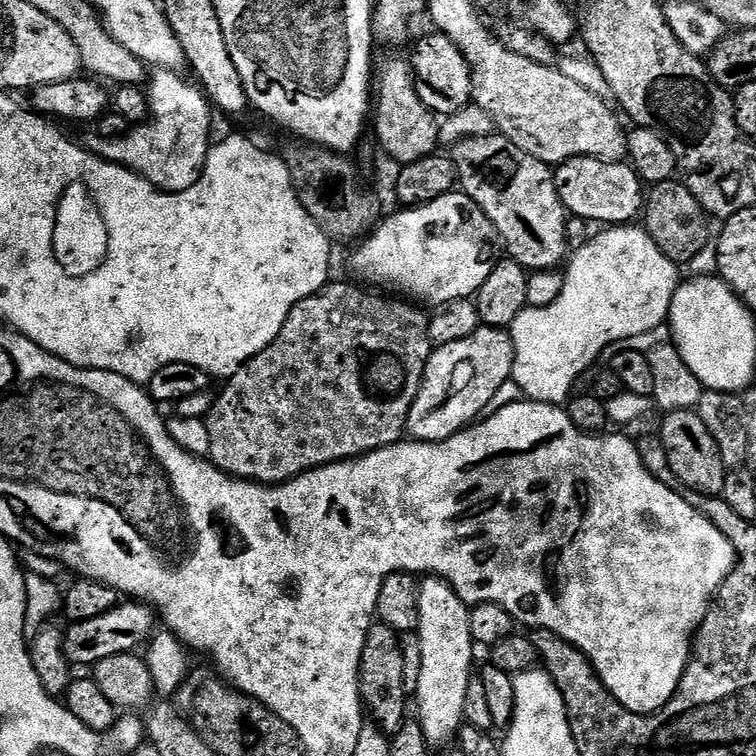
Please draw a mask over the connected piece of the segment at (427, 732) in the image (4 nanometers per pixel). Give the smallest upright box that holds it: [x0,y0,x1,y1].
[414,576,474,746]

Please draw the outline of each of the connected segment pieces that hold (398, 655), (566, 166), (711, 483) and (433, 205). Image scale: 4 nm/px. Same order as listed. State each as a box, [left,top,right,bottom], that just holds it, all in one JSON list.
[[360,622,410,734],[555,156,646,226],[662,411,728,497],[352,190,498,306]]

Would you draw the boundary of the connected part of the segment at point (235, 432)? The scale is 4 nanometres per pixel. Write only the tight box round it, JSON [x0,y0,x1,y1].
[206,283,434,484]

